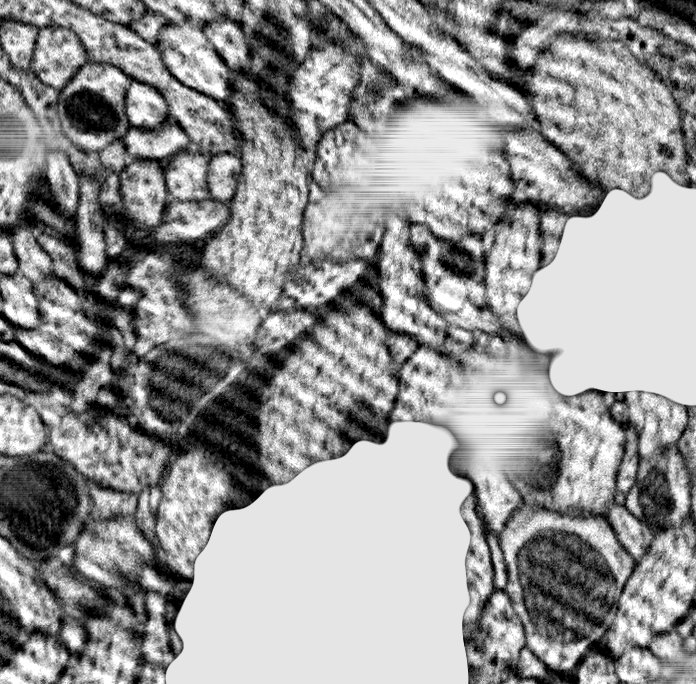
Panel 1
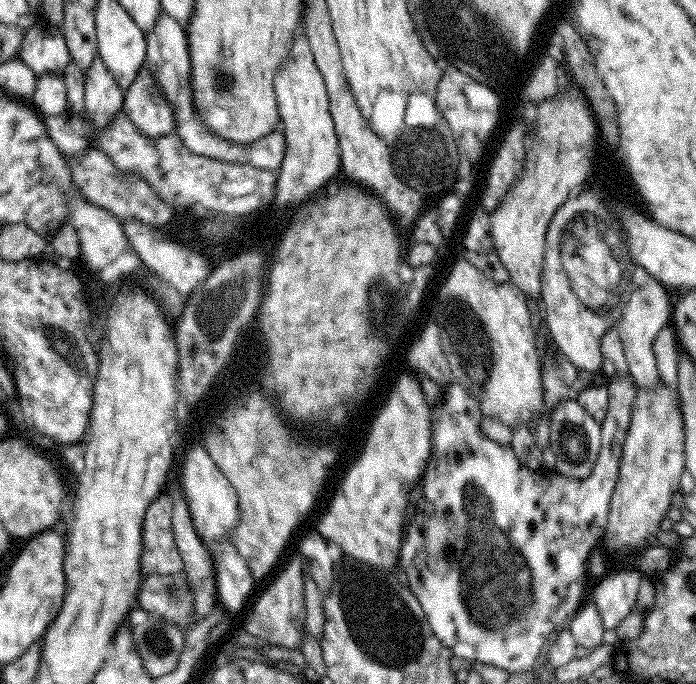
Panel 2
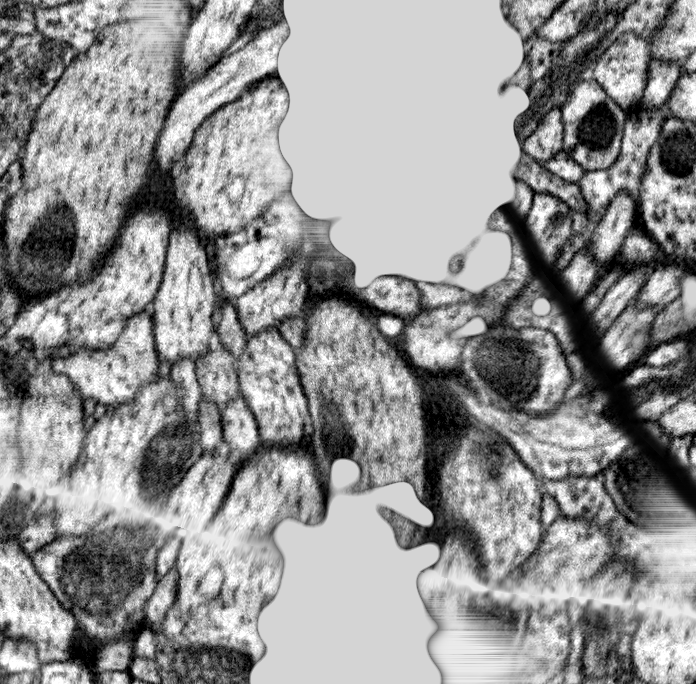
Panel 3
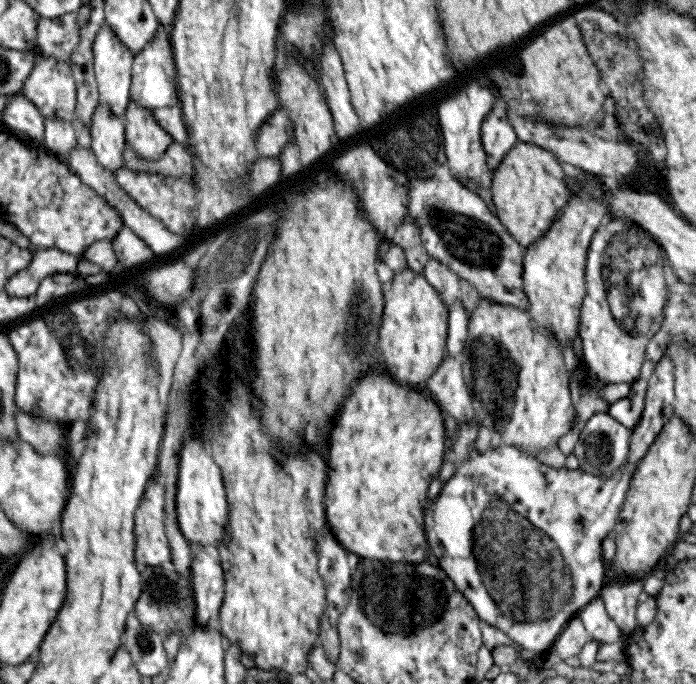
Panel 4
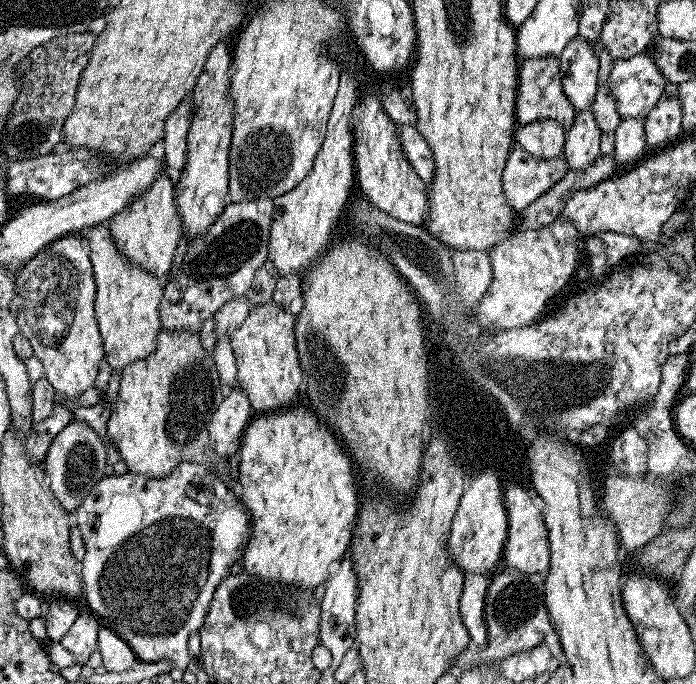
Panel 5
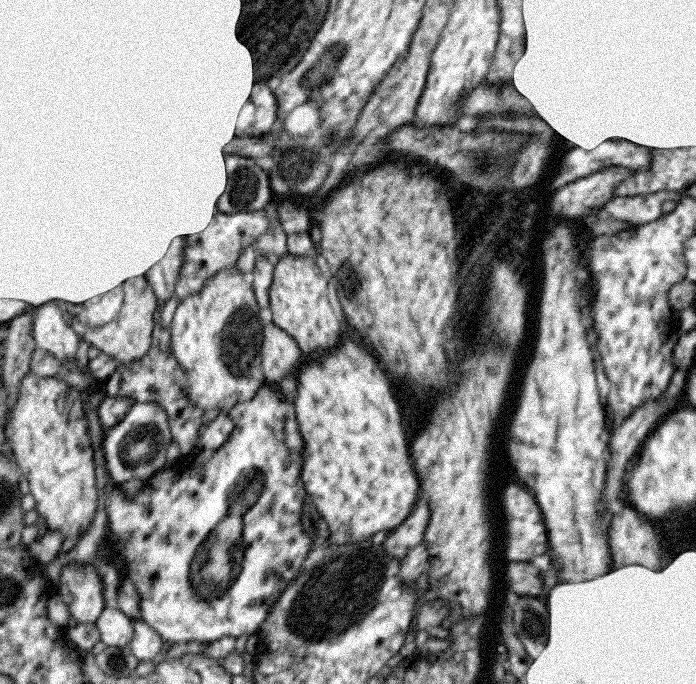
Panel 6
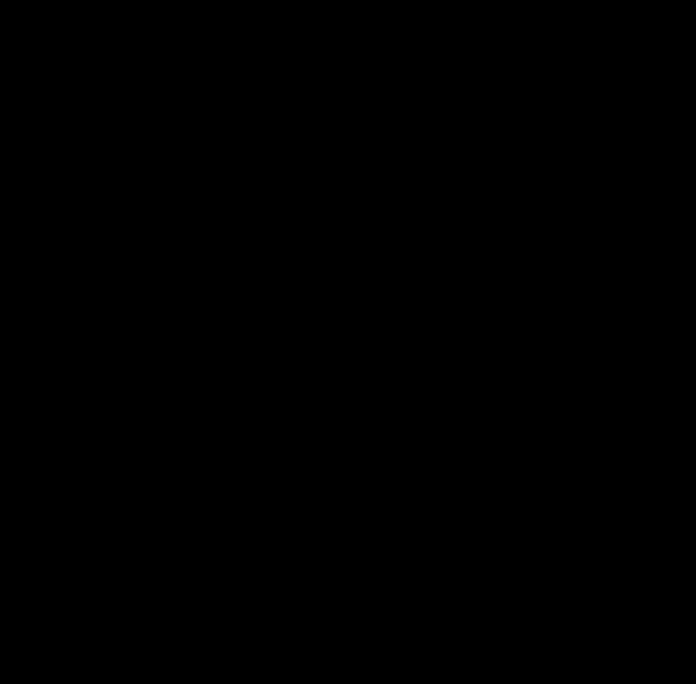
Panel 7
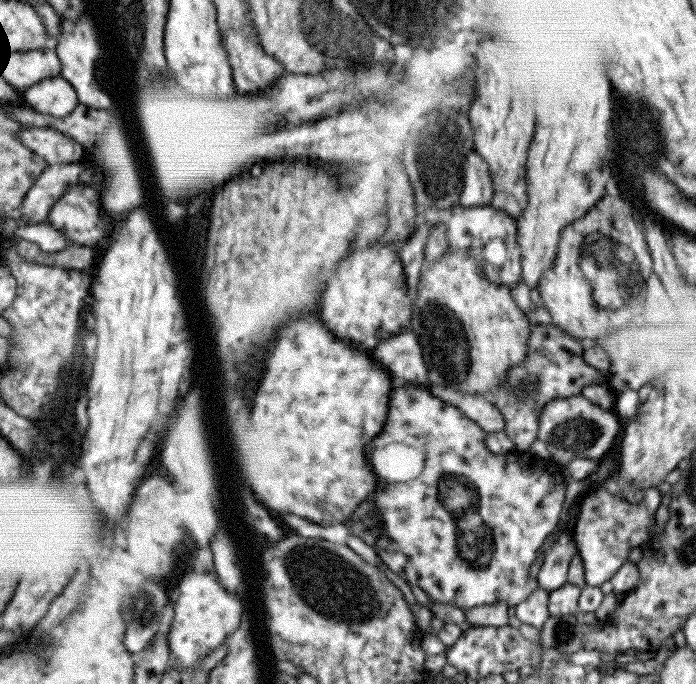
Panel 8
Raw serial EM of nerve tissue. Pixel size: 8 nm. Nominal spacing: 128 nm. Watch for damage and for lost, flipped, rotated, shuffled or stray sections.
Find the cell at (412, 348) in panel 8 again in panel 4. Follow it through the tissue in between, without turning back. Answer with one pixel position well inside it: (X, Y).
(448, 389)

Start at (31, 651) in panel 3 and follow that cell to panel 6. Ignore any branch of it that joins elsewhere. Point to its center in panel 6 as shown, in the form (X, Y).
(115, 629)

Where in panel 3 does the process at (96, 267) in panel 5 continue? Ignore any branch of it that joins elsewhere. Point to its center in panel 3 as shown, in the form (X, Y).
(113, 375)

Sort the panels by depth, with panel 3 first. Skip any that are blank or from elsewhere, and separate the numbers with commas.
3, 1, 5, 4, 2, 6, 8

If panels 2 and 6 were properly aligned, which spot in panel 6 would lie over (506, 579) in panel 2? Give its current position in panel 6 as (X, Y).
(189, 570)

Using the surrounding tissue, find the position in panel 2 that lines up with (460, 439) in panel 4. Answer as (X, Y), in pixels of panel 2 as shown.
(457, 436)

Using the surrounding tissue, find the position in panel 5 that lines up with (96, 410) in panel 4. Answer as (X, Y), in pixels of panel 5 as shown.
(592, 423)

